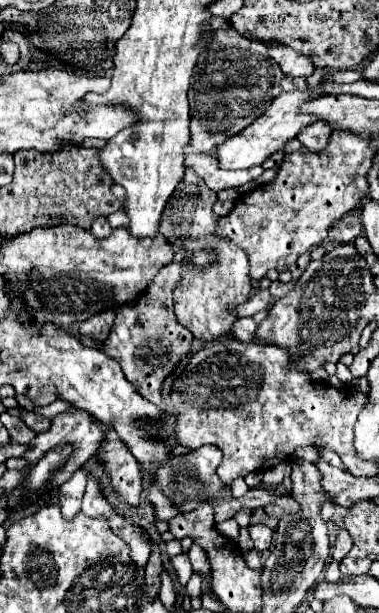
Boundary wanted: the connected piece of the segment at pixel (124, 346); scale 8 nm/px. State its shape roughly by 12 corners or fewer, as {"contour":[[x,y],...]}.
{"contour":[[183,262],[121,306],[103,352],[167,412],[161,384],[191,352],[175,318]]}

